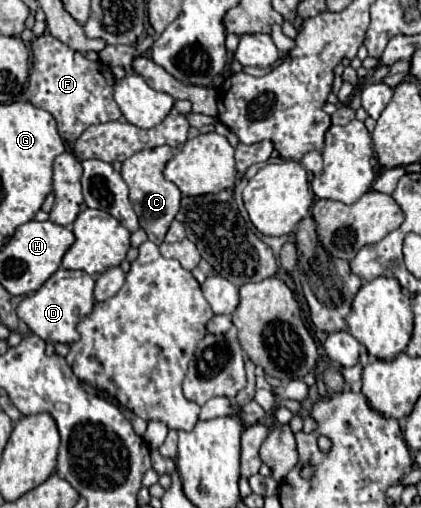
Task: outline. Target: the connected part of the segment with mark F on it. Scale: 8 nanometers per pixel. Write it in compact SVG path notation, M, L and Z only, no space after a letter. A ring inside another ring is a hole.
M47 31L31 41L31 51L33 51L33 65L29 73L27 99L35 107L45 109L55 117L59 135L65 141L73 143L87 127L97 123L117 121L121 117L121 111L113 101L113 75L109 69L105 69L105 65L87 61L81 53L71 51L67 45L59 43ZM45 59L49 59L47 65Z

